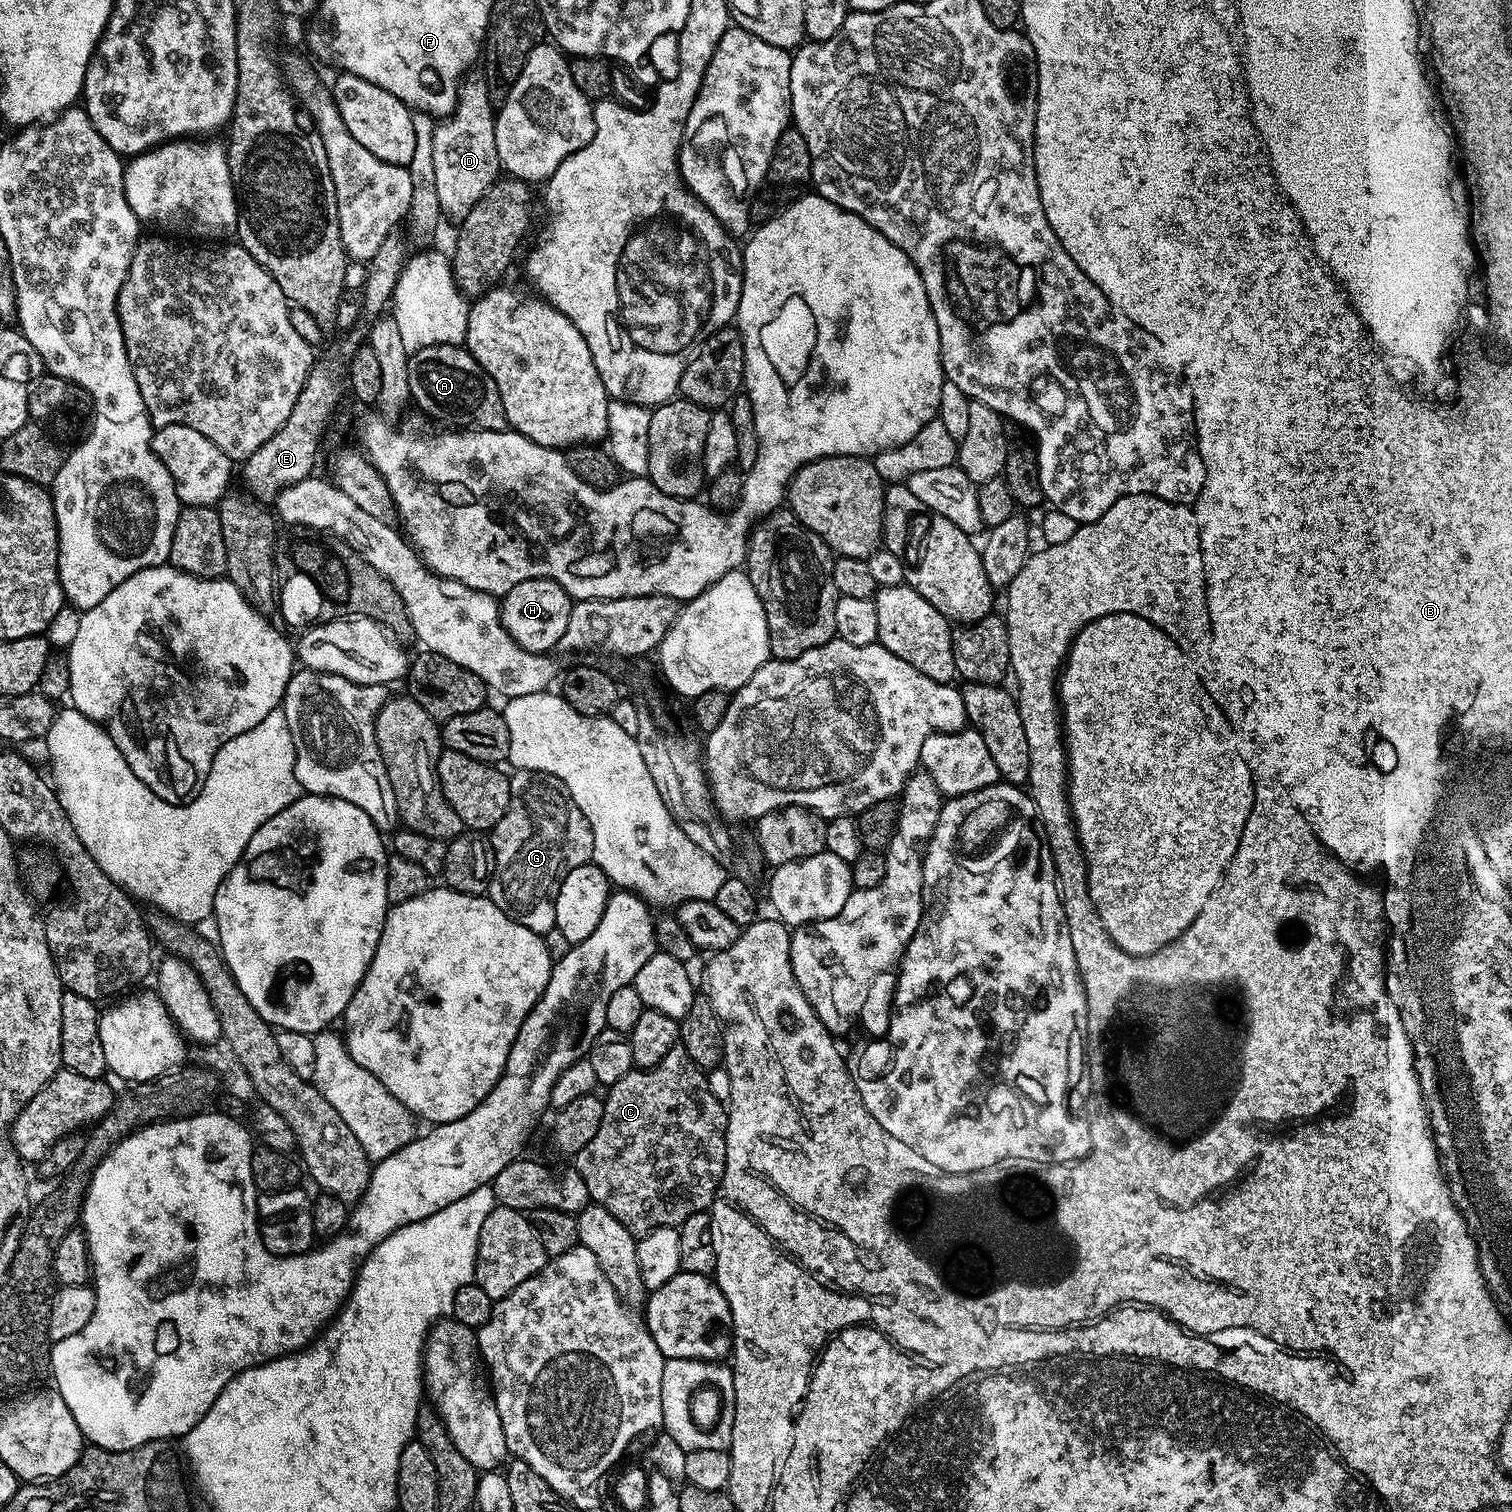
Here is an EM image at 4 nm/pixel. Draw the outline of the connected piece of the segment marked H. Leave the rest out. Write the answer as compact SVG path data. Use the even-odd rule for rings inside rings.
M553 580L518 582L518 586L511 588L502 597L500 620L510 638L518 642L518 646L522 646L527 652L548 654L557 647L562 634L566 631L573 603L566 590L562 590L562 586L558 586L558 582Z

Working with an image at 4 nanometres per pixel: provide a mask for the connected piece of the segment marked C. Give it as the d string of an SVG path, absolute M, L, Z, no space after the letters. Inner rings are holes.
M679 1046L672 1048L658 1066L633 1067L607 1089L602 1126L598 1126L598 1134L574 1157L574 1167L582 1174L582 1182L586 1182L589 1201L610 1210L634 1234L677 1227L690 1214L708 1212L716 1199L726 1162L728 1114L722 1100L720 1104L719 1098L708 1089L704 1076L707 1076L705 1069L699 1068L694 1058Z

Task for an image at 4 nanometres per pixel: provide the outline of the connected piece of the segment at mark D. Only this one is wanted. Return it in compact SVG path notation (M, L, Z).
M469 75L458 89L456 108L452 115L441 119L434 130L434 187L438 190L441 213L445 217L453 216L456 222L470 214L470 210L487 194L502 172L496 145L494 105L488 98L484 79L479 75L471 76Z

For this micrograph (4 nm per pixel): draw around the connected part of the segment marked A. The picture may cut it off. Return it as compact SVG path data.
M435 344L411 353L408 358L410 400L417 404L440 426L452 430L476 429L485 432L502 432L509 427L508 419L494 386L494 378L470 355L467 347L455 344Z

